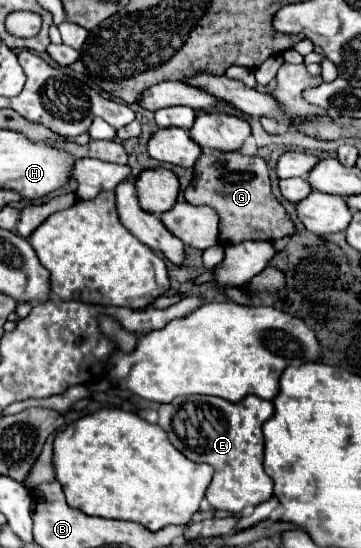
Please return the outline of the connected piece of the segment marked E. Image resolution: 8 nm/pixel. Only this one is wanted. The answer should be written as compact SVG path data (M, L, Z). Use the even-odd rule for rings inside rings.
M247 395L239 403L231 403L219 397L179 397L173 403L159 405L159 427L169 435L169 441L191 461L209 463L215 469L213 481L207 487L207 501L215 509L231 513L243 511L247 505L259 505L271 499L273 479L263 471L263 433L261 425L275 413L273 401L265 401L257 395ZM177 409L177 411L173 411ZM179 411L187 411L187 435L181 437L173 429L173 417Z

